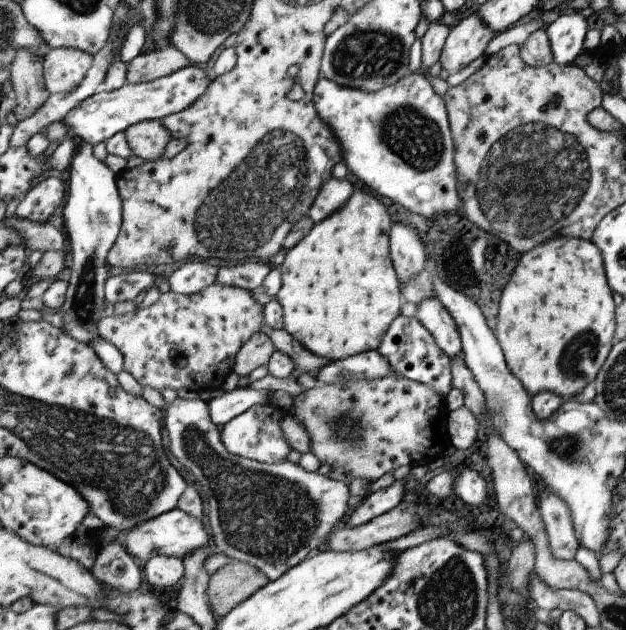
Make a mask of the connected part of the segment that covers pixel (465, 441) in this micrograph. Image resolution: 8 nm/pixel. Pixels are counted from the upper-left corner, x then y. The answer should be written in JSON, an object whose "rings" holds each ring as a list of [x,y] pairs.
{"rings":[[[462,407],[450,412],[449,432],[450,439],[457,449],[468,449],[472,447],[479,435],[478,417],[468,407]]]}

